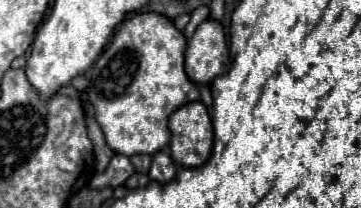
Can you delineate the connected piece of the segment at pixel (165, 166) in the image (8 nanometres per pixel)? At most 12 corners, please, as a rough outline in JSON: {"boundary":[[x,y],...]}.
{"boundary":[[164,151],[152,159],[152,181],[170,183],[178,167]]}

